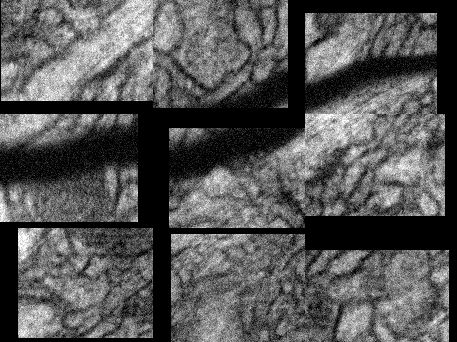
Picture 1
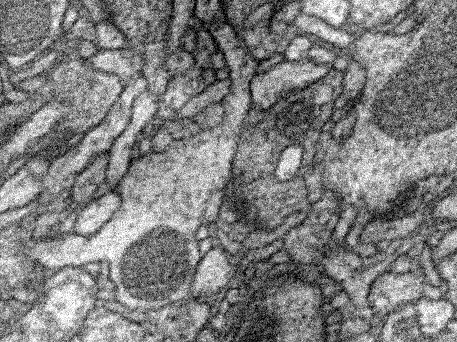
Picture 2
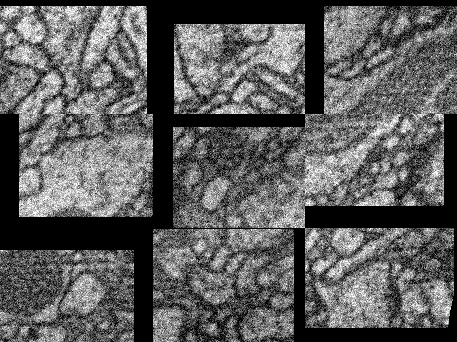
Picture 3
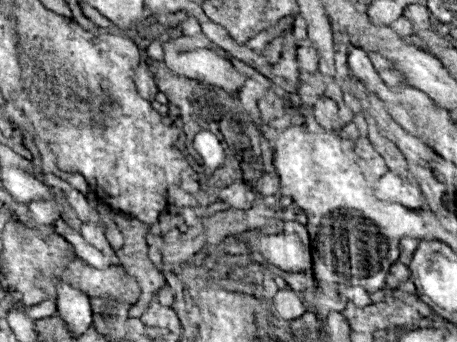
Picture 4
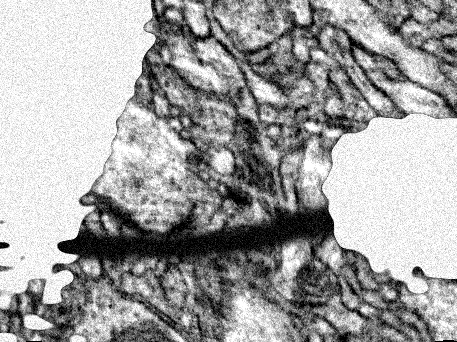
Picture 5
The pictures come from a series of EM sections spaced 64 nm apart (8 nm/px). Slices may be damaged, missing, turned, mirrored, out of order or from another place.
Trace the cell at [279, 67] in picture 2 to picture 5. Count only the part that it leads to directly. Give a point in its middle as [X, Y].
[182, 58]

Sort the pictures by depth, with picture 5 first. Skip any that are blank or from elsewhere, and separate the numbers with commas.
5, 1, 4, 3, 2

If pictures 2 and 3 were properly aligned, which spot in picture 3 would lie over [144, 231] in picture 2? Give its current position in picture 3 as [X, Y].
[57, 211]

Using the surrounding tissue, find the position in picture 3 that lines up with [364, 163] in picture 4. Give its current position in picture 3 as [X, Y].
[59, 164]

